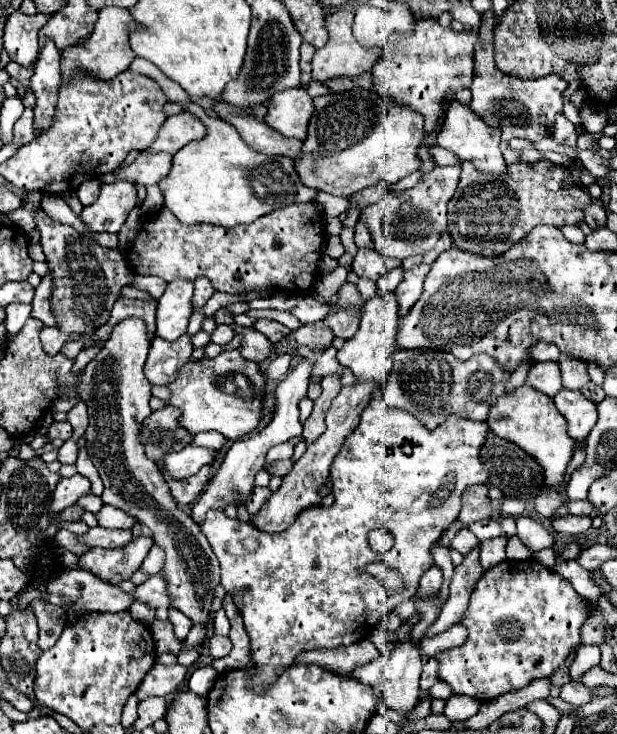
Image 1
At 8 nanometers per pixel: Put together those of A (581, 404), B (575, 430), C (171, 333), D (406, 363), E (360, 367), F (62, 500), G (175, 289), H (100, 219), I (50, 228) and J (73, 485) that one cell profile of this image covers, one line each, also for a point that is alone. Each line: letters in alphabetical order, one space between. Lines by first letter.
A B
C G
D
E
F J
H
I

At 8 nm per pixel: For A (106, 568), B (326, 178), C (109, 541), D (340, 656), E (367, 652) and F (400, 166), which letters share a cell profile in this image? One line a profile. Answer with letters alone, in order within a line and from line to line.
A
B F
C
D E

